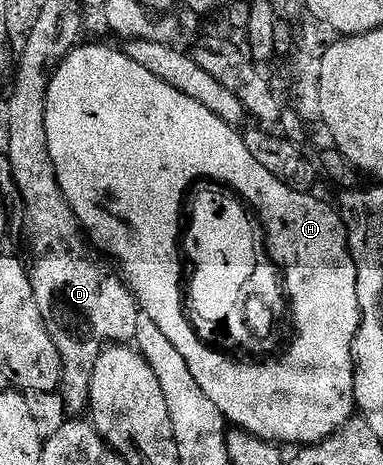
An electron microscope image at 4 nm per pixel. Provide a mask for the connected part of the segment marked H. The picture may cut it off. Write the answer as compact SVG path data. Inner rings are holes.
M84 42L73 48L70 55L56 69L46 94L46 142L50 146L50 158L54 162L60 189L64 191L68 205L80 219L80 226L89 241L105 257L111 258L118 265L124 282L136 297L143 315L154 318L154 326L158 326L158 330L162 330L162 334L166 334L171 344L182 353L182 358L186 358L186 366L190 366L190 374L194 374L198 386L206 390L206 398L210 398L210 402L218 406L218 410L229 425L244 429L262 440L272 441L279 446L316 444L319 440L324 440L330 434L337 432L346 421L353 419L357 411L354 349L356 335L360 329L360 303L356 263L352 251L348 249L348 230L340 219L339 211L333 205L331 208L330 205L323 204L318 197L312 196L313 194L297 192L291 184L274 178L274 174L270 174L270 170L260 165L250 155L250 150L246 150L243 135L232 136L232 132L233 129L226 126L224 121L216 119L210 110L206 110L206 106L202 106L202 102L194 102L194 98L186 98L186 94L174 90L174 86L166 86L162 78L154 78L150 70L138 66L138 62L130 59L127 51L120 49L119 52L118 49L107 48L104 44ZM234 166L236 166L236 204L228 196L210 194L220 190L206 190L206 194L198 198L194 210L194 192L202 192L202 188L198 186L194 188L196 184L194 180L220 180ZM242 212L246 212L248 220L252 220L252 232ZM268 263L272 263L284 275L284 288L288 291L288 304L292 307L293 336L288 349L281 356L272 356L269 360L264 360L265 341L257 336L246 334L246 321L242 310L248 305L249 300L267 308L273 307L272 299L276 296L276 288L272 285L271 274L264 272L264 264Z

